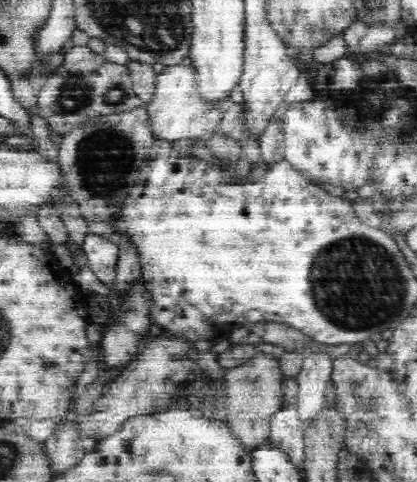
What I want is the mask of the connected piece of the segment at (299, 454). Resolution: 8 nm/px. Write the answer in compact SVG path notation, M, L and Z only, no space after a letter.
M294 405L284 406L270 421L269 443L288 455L295 466L305 463L304 432Z

